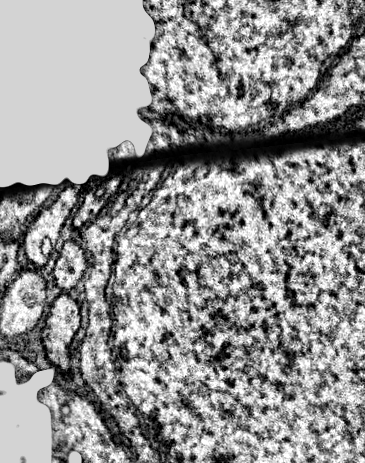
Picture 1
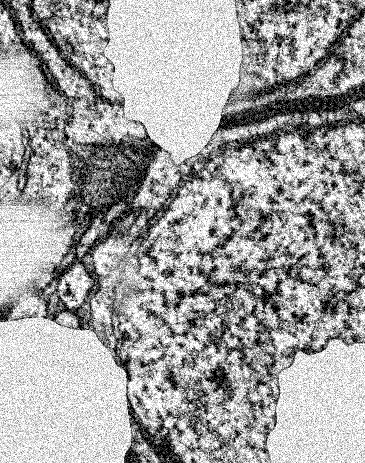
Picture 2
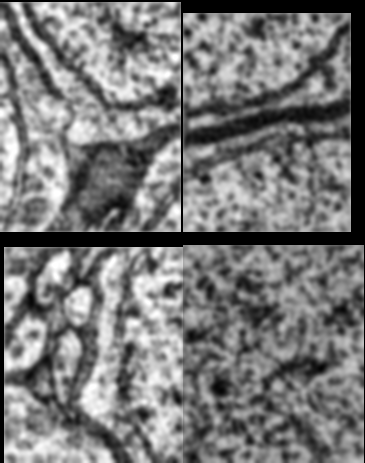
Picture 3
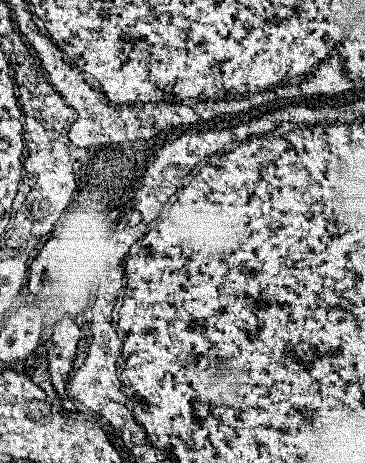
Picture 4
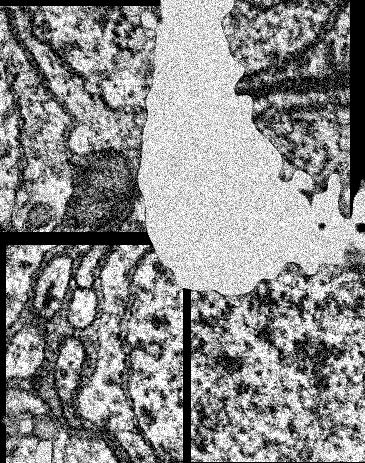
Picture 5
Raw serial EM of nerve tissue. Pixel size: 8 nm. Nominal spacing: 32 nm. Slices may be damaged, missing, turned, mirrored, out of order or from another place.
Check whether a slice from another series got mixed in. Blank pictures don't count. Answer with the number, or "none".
none

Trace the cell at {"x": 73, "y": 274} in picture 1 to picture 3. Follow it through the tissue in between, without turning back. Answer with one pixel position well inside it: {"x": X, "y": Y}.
{"x": 79, "y": 304}

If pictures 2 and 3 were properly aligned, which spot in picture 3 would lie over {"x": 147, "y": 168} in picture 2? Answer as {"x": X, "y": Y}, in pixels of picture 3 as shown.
{"x": 145, "y": 169}

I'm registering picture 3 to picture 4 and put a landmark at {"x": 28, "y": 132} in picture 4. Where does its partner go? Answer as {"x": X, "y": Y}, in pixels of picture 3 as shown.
{"x": 26, "y": 133}

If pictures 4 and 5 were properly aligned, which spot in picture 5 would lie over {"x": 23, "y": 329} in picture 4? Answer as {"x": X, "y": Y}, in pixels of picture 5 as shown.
{"x": 29, "y": 342}

